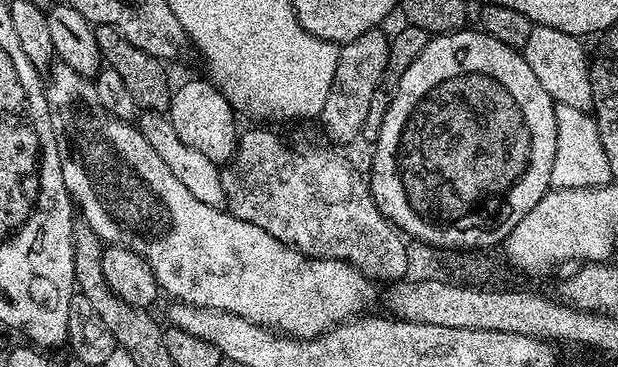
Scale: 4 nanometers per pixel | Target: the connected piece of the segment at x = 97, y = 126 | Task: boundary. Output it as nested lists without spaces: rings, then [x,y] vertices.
[[[61,61],[50,67],[50,74],[51,79],[48,77],[45,82],[47,107],[51,113],[51,127],[57,140],[65,188],[72,203],[100,242],[129,248],[147,261],[160,291],[166,297],[168,294],[168,299],[236,314],[269,330],[280,330],[301,338],[315,338],[338,323],[370,311],[367,309],[375,302],[376,283],[357,267],[341,260],[305,256],[292,246],[281,244],[277,236],[269,236],[265,228],[237,220],[237,216],[228,214],[226,209],[201,204],[201,200],[197,200],[197,196],[193,196],[185,184],[169,172],[165,160],[153,152],[138,125],[117,120],[101,108],[92,79],[73,72],[73,68]]]

